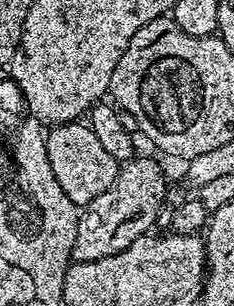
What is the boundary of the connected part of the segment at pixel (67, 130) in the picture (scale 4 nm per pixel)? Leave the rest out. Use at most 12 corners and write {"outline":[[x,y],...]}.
{"outline":[[81,121],[45,135],[48,164],[81,208],[120,163]]}

